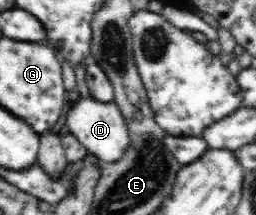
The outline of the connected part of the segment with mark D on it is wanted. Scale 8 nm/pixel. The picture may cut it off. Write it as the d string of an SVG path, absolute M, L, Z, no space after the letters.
M91 97L79 98L67 112L66 124L70 134L74 135L90 153L95 154L102 163L119 161L130 144L128 127L117 104L103 103Z

